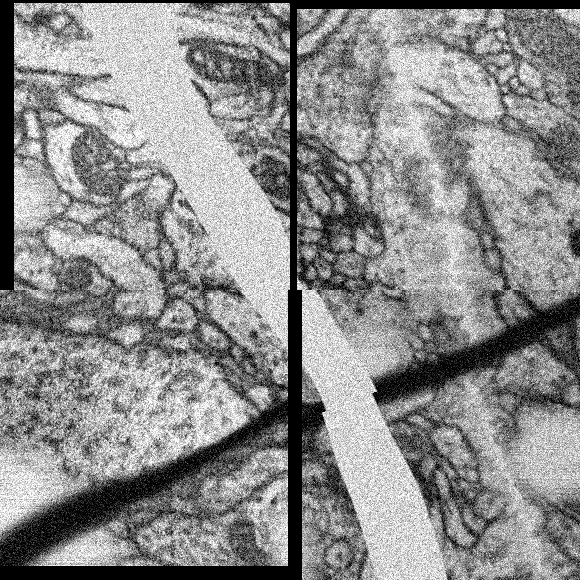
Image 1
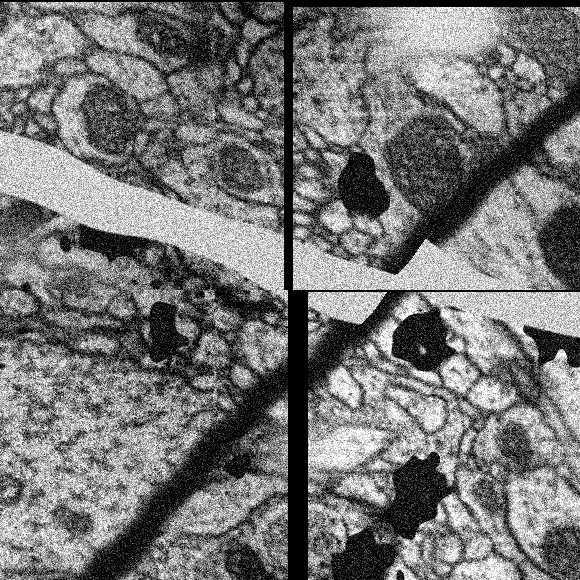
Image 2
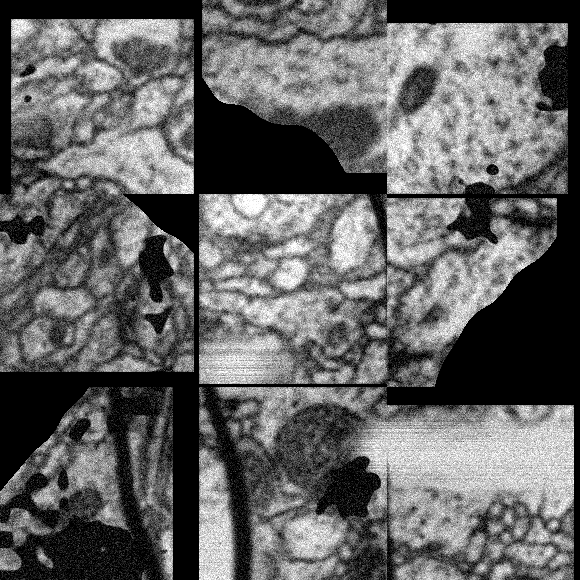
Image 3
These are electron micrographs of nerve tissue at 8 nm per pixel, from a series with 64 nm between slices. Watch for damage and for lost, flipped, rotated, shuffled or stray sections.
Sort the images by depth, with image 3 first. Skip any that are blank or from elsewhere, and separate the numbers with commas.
3, 2, 1

